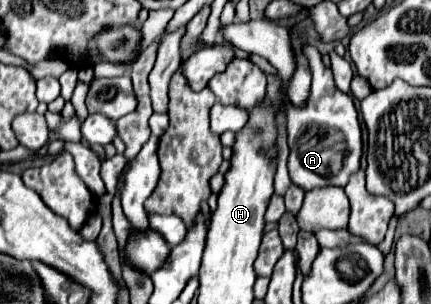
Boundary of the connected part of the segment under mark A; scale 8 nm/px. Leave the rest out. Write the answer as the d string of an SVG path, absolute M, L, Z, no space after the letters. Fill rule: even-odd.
M305 46L305 56L311 66L313 84L311 96L303 110L287 112L287 134L289 134L289 178L295 186L309 192L311 188L323 186L345 186L347 178L359 170L363 142L361 142L361 126L357 118L357 110L353 106L353 98L343 94L333 84L333 74L323 66L321 54L313 46ZM337 154L337 162L333 156Z

